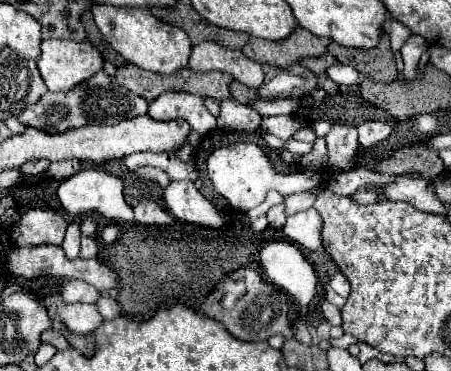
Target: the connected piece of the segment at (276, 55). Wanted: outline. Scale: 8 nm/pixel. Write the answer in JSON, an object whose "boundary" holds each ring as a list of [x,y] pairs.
{"boundary":[[[296,27],[290,37],[282,41],[264,41],[258,37],[250,37],[242,47],[246,57],[256,59],[258,63],[270,63],[276,67],[288,67],[302,57],[318,57],[326,53],[330,41],[326,37],[316,37],[310,31]]]}

